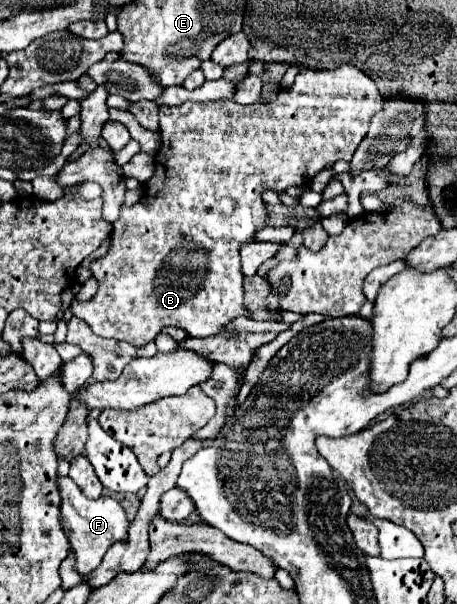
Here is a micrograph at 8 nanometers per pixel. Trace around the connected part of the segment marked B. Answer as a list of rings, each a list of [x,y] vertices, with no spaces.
[[[339,66],[335,70],[313,70],[305,68],[297,74],[295,84],[291,88],[281,88],[277,92],[277,98],[273,102],[255,102],[249,106],[237,104],[235,100],[217,100],[217,102],[183,102],[179,106],[159,106],[159,124],[161,124],[161,148],[155,154],[155,174],[143,184],[143,198],[133,204],[133,206],[123,206],[121,208],[121,218],[113,224],[113,236],[111,236],[111,246],[105,256],[101,256],[97,262],[93,262],[91,270],[93,276],[99,280],[99,290],[97,294],[87,300],[87,302],[71,302],[73,316],[83,318],[91,330],[97,336],[103,338],[113,338],[113,340],[125,340],[137,348],[147,346],[149,342],[155,340],[155,336],[161,332],[165,326],[179,326],[183,328],[189,336],[205,338],[205,336],[215,336],[219,334],[221,326],[233,320],[235,316],[249,316],[245,306],[243,306],[243,272],[239,266],[239,250],[245,246],[245,242],[253,242],[255,234],[269,224],[269,214],[267,214],[267,204],[263,200],[263,192],[285,192],[289,186],[299,186],[311,182],[315,174],[319,174],[323,168],[333,166],[337,160],[347,160],[351,162],[353,152],[357,150],[359,142],[365,138],[369,130],[371,118],[383,108],[381,94],[375,86],[373,80],[367,78],[361,70],[355,66]]]

